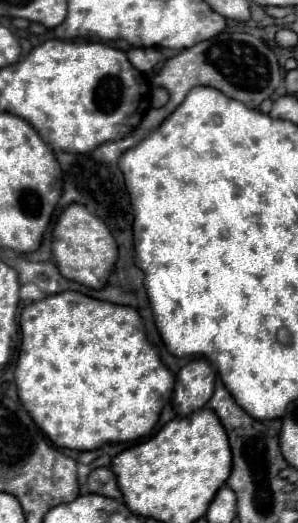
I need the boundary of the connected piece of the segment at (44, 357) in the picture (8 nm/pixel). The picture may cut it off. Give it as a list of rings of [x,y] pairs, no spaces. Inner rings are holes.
[[[67,290],[25,306],[19,327],[18,397],[53,444],[95,450],[107,442],[133,445],[151,435],[175,378],[147,342],[135,308]]]

